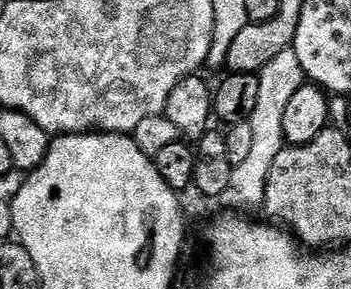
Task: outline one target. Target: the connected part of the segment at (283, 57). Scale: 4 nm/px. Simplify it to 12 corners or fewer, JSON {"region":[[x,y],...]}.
{"region":[[292,47],[261,69],[248,156],[218,198],[238,213],[265,204],[286,146],[285,108],[306,81]]}

